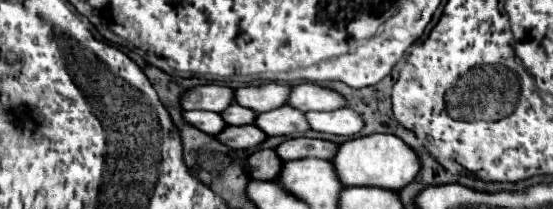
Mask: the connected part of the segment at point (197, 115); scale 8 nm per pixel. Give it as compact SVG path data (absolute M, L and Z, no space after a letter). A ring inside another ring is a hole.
M192 110L192 112L186 112L184 114L186 122L194 124L196 128L200 128L202 132L208 132L208 134L220 134L226 126L224 118L220 118L220 114L214 114L214 112L202 112L202 110Z

